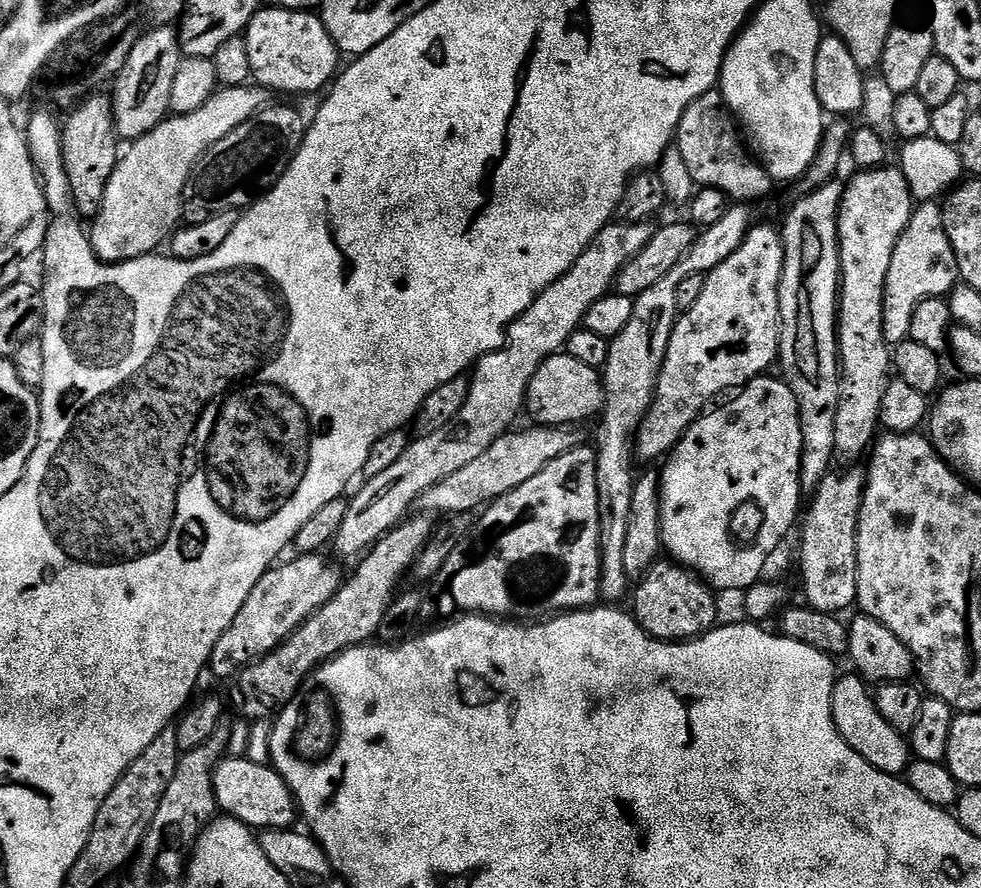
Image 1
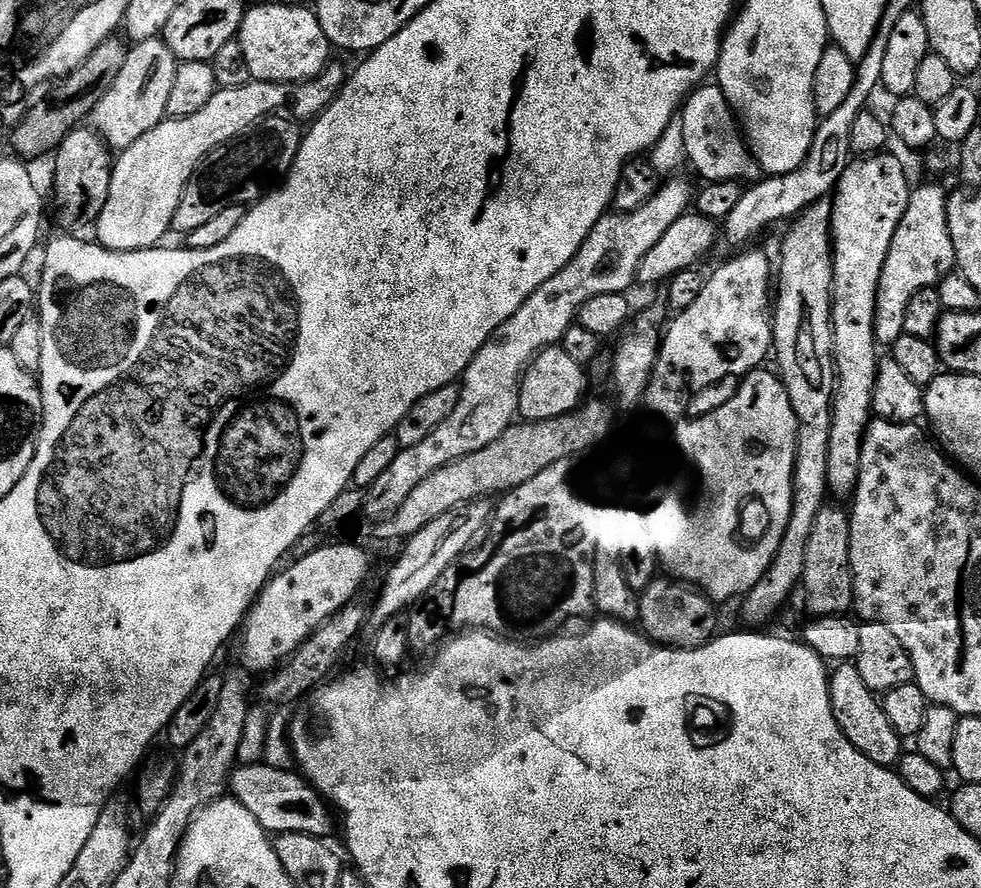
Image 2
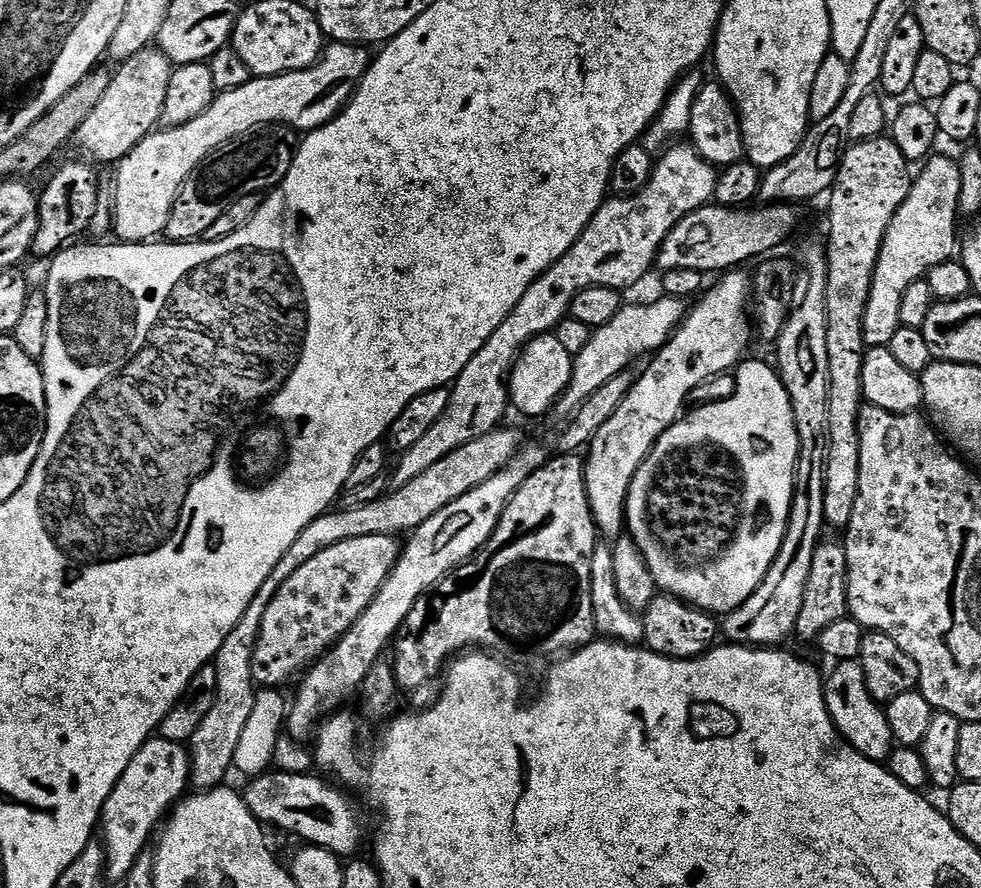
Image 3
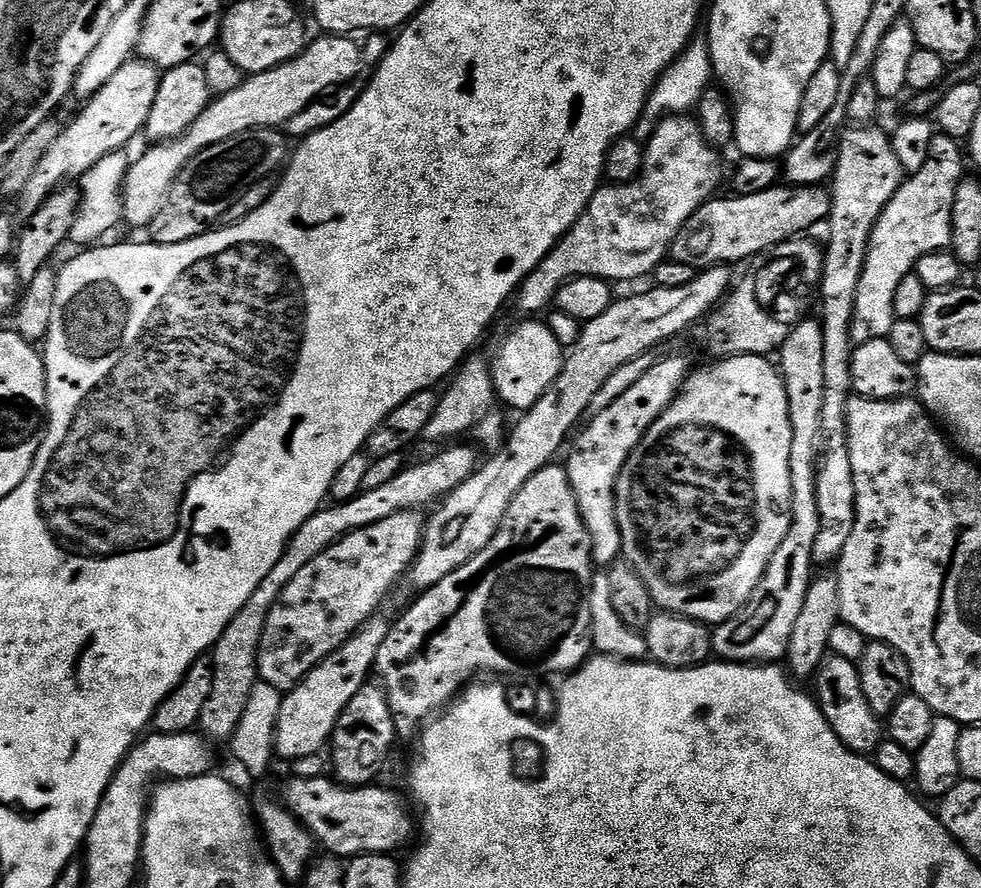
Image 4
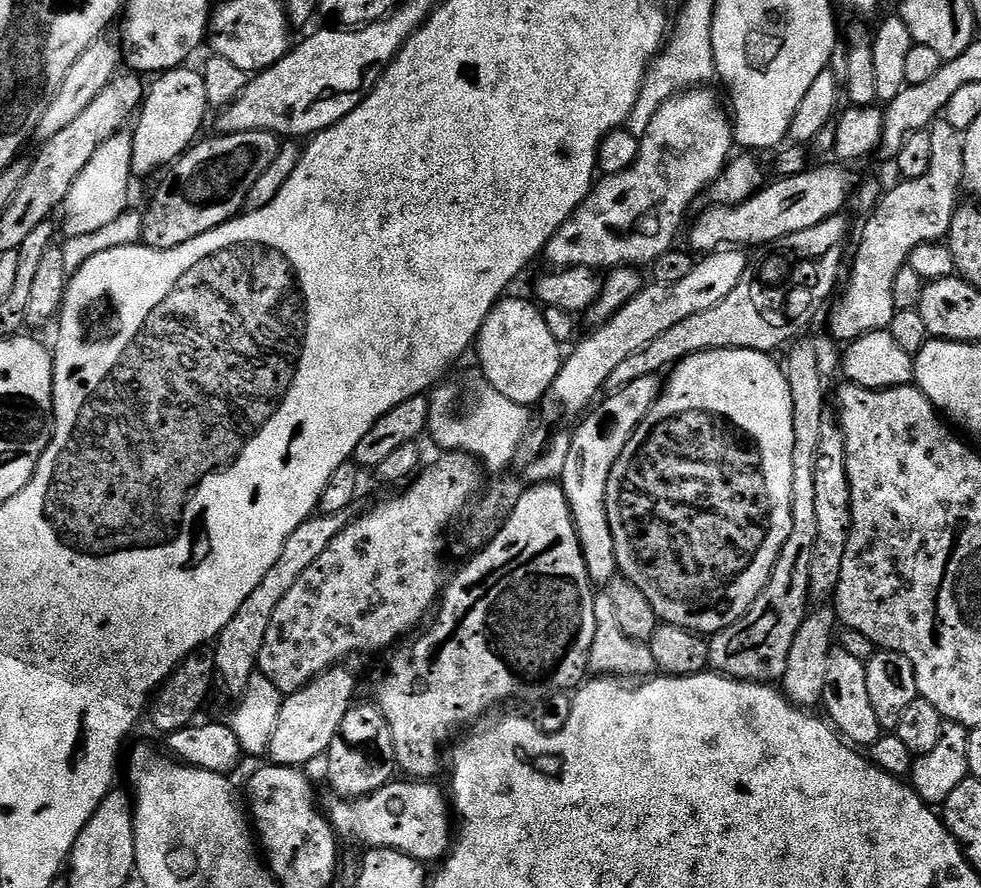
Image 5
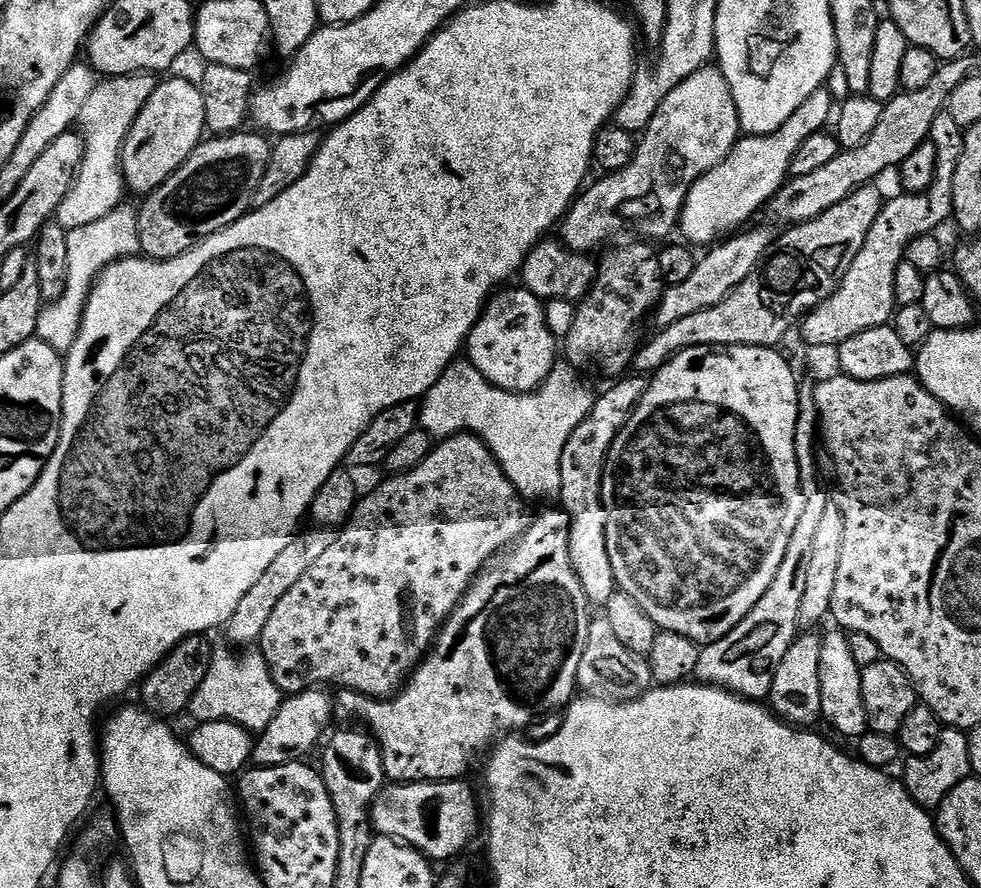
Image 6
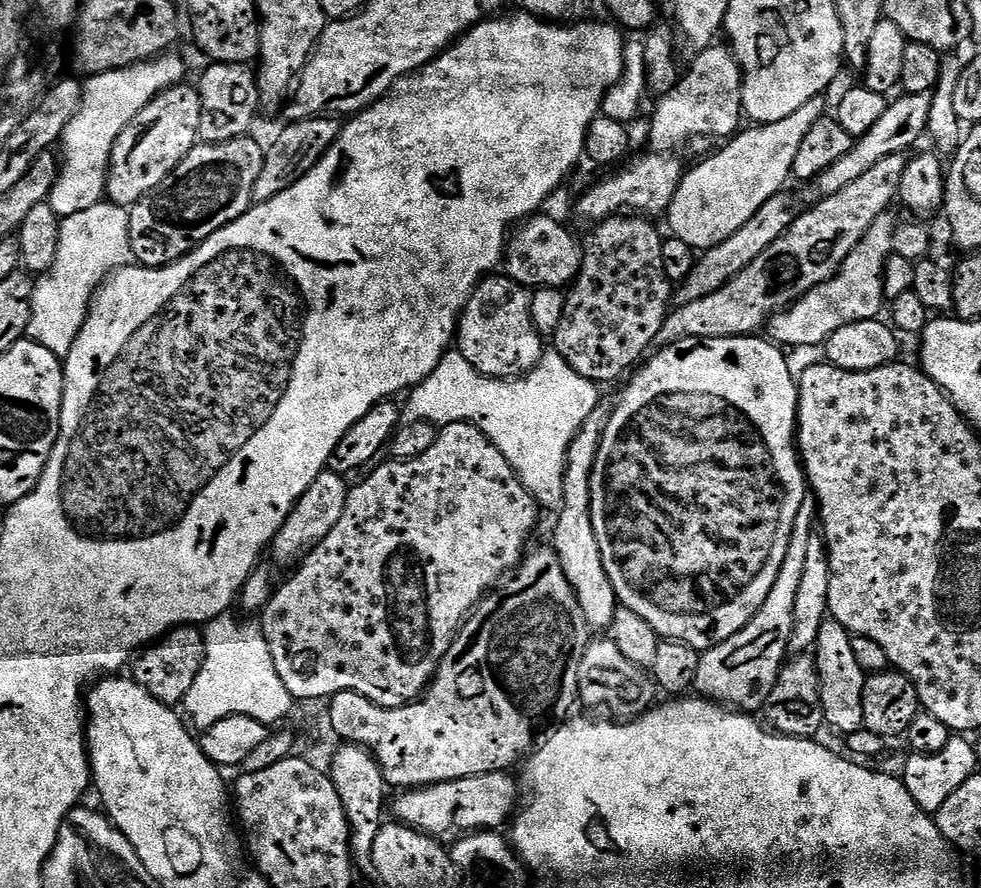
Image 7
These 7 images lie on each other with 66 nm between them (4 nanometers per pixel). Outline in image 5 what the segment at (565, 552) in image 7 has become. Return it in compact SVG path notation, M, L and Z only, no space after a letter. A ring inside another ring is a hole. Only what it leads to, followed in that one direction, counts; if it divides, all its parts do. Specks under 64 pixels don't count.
M657 377L638 378L638 382L630 382L630 386L617 388L608 394L612 396L605 395L579 421L581 424L577 426L576 433L571 433L566 466L558 480L564 489L564 497L572 508L576 533L580 536L580 548L584 551L588 577L592 579L593 585L607 585L609 580L618 575L612 523L608 521L608 479L622 450L626 450L626 442L630 442L634 430L638 430L642 418L648 416L661 391L662 384Z

